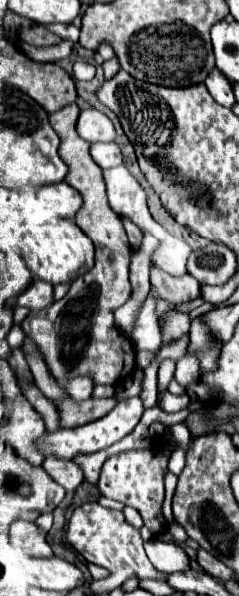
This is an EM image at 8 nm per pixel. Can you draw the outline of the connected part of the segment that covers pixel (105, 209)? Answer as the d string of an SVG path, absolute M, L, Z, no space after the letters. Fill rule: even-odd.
M67 105L57 113L49 115L49 121L53 125L53 129L57 131L57 135L61 137L61 147L59 147L59 155L61 159L69 165L69 173L65 177L65 181L75 187L81 195L83 195L83 209L77 213L77 225L93 239L95 243L95 267L79 277L77 281L71 283L71 289L67 293L67 297L63 297L61 301L55 301L53 305L49 305L43 311L37 313L29 313L23 321L23 331L25 335L29 335L33 339L33 343L39 347L51 377L63 385L63 379L71 379L71 375L89 375L89 379L93 379L95 385L117 385L123 379L127 379L131 375L131 371L135 369L135 351L133 351L133 343L129 337L121 335L119 329L115 329L115 321L113 321L113 313L117 307L121 307L129 295L131 295L131 283L129 283L129 263L131 263L131 243L127 239L127 233L123 229L123 221L119 219L119 215L115 215L115 211L111 211L111 205L107 203L107 187L103 187L103 171L101 167L91 159L89 153L89 143L83 141L79 137L79 133L75 131L75 123L79 117L79 107ZM33 321L45 321L47 323L47 331L45 329L33 329Z

